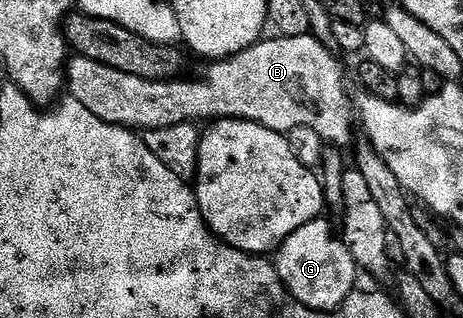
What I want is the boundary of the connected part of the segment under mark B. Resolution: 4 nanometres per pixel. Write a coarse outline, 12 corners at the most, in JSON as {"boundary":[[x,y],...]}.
{"boundary":[[276,35],[146,80],[72,55],[65,88],[132,130],[248,120],[349,143],[340,57]]}

